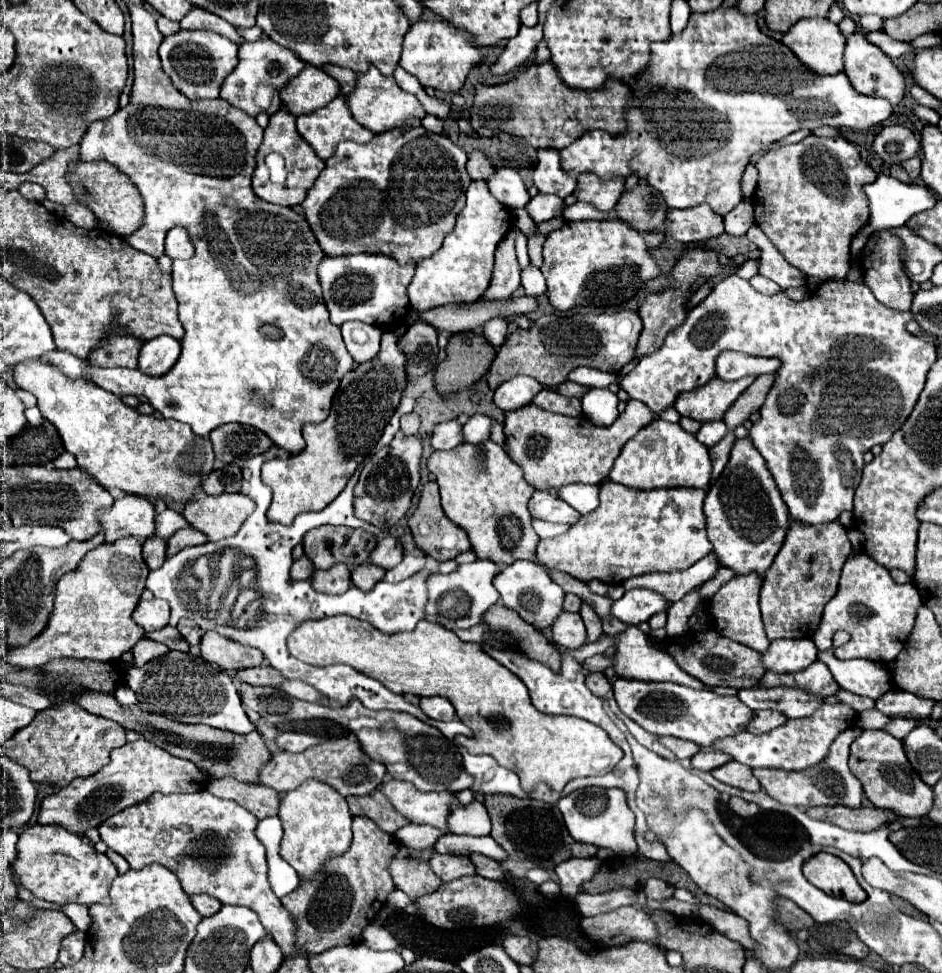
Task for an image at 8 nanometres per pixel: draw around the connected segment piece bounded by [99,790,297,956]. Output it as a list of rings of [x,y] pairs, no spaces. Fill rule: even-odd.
[[[207,790],[193,794],[159,794],[129,806],[99,826],[101,840],[119,852],[133,870],[163,864],[177,874],[181,888],[193,894],[209,894],[223,904],[239,904],[257,912],[265,930],[285,956],[295,954],[293,916],[283,908],[267,880],[265,846],[255,836],[257,818],[233,800],[215,798]]]

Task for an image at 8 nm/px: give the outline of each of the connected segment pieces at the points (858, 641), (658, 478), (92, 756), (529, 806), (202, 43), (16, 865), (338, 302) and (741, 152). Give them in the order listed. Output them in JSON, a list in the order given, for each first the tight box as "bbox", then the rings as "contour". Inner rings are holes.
[{"bbox":[813,552,921,664],"contour":[[[865,552],[849,558],[843,566],[839,590],[823,610],[821,624],[813,634],[817,650],[833,650],[835,658],[867,658],[873,662],[889,664],[897,658],[903,644],[915,624],[917,610],[921,606],[921,594],[915,584],[897,584],[881,564],[871,560]],[[845,630],[851,634],[851,640],[845,646],[833,646],[833,634]]]},{"bbox":[609,420,711,488],"contour":[[[653,420],[653,424],[641,428],[635,438],[631,438],[621,450],[609,480],[625,484],[629,488],[707,488],[711,482],[711,458],[709,450],[695,438],[695,434],[685,432],[679,424]]]},{"bbox":[5,702,125,788],"contour":[[[75,702],[55,704],[35,714],[35,720],[7,740],[5,754],[29,770],[29,778],[39,784],[63,788],[75,778],[91,776],[109,762],[109,752],[125,744],[125,730],[107,718],[83,710]]]},{"bbox":[471,796,593,880],"contour":[[[485,796],[483,806],[487,808],[493,830],[491,836],[495,842],[507,852],[507,860],[497,862],[483,854],[471,854],[471,860],[477,868],[477,874],[489,880],[505,880],[511,872],[511,878],[525,878],[527,870],[531,868],[555,868],[567,858],[593,856],[593,846],[583,844],[571,838],[567,832],[561,812],[555,804],[547,804],[533,798],[515,798],[515,796]]]},{"bbox":[159,30,239,100],"contour":[[[179,30],[177,34],[163,38],[159,56],[163,62],[163,70],[171,78],[173,86],[191,100],[203,100],[219,98],[219,88],[225,76],[239,62],[237,48],[239,46],[235,42],[225,40],[225,36],[219,36],[209,30]]]},{"bbox":[13,826,117,906],"contour":[[[29,826],[21,832],[17,842],[17,858],[13,862],[13,872],[23,888],[33,896],[53,902],[59,906],[65,904],[85,904],[95,902],[109,904],[109,888],[117,876],[117,868],[107,854],[95,850],[95,846],[79,834],[67,832],[63,826]]]},{"bbox":[319,254,417,326],"contour":[[[351,254],[321,262],[319,282],[331,314],[331,322],[341,326],[349,320],[361,320],[375,326],[397,326],[409,312],[407,286],[415,276],[417,264],[397,264],[383,254]]]},{"bbox":[559,6,893,216],"contour":[[[719,6],[701,14],[693,12],[683,34],[673,34],[669,40],[651,46],[651,60],[637,76],[637,88],[631,92],[633,96],[625,110],[625,134],[585,132],[571,146],[559,150],[563,168],[575,178],[583,172],[593,172],[603,180],[639,176],[661,192],[669,208],[691,208],[705,202],[715,214],[725,216],[743,200],[741,180],[751,156],[767,150],[769,144],[801,128],[833,126],[865,130],[885,122],[893,114],[887,100],[855,92],[845,72],[833,76],[811,72],[785,44],[765,36],[757,26],[757,18],[757,14],[745,16],[737,6]],[[645,74],[647,82],[643,82]]]}]

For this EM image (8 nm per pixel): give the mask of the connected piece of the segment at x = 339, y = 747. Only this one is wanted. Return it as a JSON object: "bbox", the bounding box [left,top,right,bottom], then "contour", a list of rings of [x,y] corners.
{"bbox":[259,734,385,796],"contour":[[[351,734],[351,736],[343,736],[343,738],[325,740],[325,742],[317,744],[315,748],[307,748],[307,752],[301,752],[301,754],[289,754],[289,752],[273,754],[267,760],[265,768],[261,768],[261,772],[259,772],[259,784],[269,786],[277,792],[289,792],[309,778],[333,786],[343,796],[349,796],[349,794],[365,796],[383,784],[385,766],[381,762],[371,760],[361,750],[357,738]]]}

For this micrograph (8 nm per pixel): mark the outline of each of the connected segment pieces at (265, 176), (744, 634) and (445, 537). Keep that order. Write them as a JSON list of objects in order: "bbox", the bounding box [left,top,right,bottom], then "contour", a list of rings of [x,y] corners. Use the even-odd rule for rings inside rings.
[{"bbox":[253,110,325,206],"contour":[[[279,110],[277,114],[273,114],[269,118],[269,126],[265,128],[265,138],[257,150],[257,168],[253,172],[253,190],[255,194],[271,204],[279,204],[279,206],[297,206],[305,200],[307,196],[307,188],[311,188],[311,184],[315,184],[315,180],[319,178],[319,172],[325,168],[325,160],[321,160],[319,156],[315,156],[315,150],[299,136],[297,128],[295,128],[295,116],[287,110]],[[269,152],[279,152],[285,158],[285,170],[287,170],[287,180],[285,184],[273,184],[269,180],[269,170],[265,166],[265,156]]]},{"bbox":[705,572,769,652],"contour":[[[755,572],[749,574],[737,574],[733,576],[725,586],[721,586],[721,590],[709,600],[705,602],[705,608],[711,610],[713,614],[713,622],[711,628],[717,630],[719,634],[745,644],[757,652],[765,652],[769,638],[765,636],[763,630],[763,622],[761,622],[761,612],[759,612],[759,590],[763,586],[763,578]]]},{"bbox":[409,482,471,562],"contour":[[[427,482],[423,492],[421,492],[421,500],[419,500],[419,508],[413,512],[413,516],[409,518],[409,528],[413,532],[413,538],[415,538],[415,544],[429,556],[433,556],[435,560],[439,562],[445,562],[445,560],[453,560],[457,554],[461,552],[467,552],[471,550],[471,542],[469,542],[469,536],[465,534],[463,528],[459,528],[457,524],[453,524],[443,508],[441,508],[441,502],[439,502],[439,486],[437,482]]]}]

